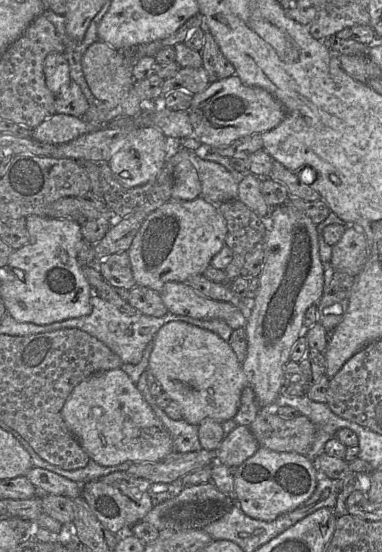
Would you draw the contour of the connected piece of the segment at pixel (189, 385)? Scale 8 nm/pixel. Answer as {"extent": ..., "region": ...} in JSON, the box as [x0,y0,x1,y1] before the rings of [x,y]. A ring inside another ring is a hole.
{"extent":[147,321,247,426],"region":[[[172,321],[164,324],[157,331],[153,338],[147,370],[160,384],[162,392],[178,403],[182,411],[182,419],[196,426],[204,419],[212,419],[220,423],[232,419],[239,409],[242,391],[247,386],[242,363],[237,360],[228,341],[212,331],[185,322]]]}

